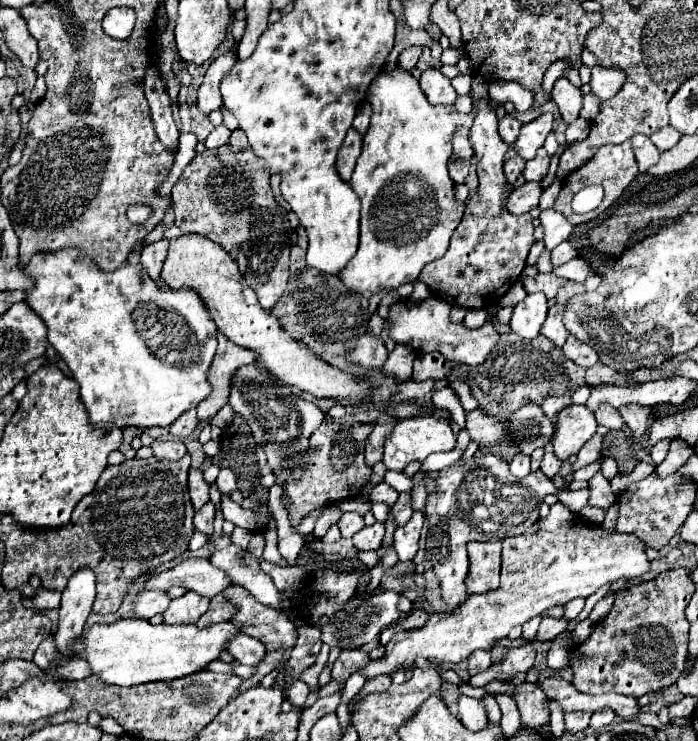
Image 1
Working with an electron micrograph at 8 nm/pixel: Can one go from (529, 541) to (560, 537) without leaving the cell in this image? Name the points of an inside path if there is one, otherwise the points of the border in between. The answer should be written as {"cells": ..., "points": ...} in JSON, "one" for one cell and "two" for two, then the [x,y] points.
{"cells":"one","points":[[545,537]]}

